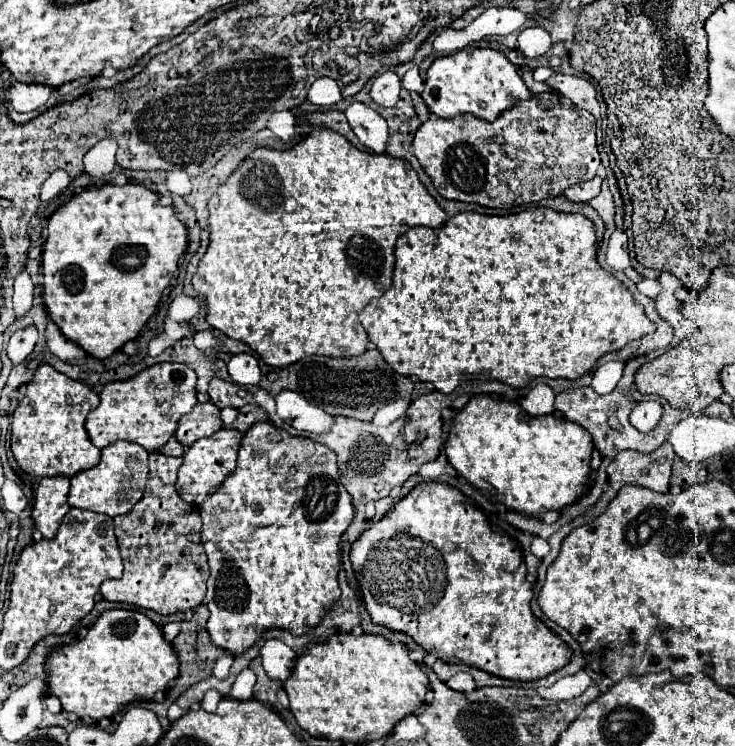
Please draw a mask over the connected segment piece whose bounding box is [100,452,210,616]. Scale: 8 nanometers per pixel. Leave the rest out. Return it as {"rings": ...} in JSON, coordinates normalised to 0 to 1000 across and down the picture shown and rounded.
{"rings":[[[204,606],[204,641],[196,665],[180,686],[155,694],[161,732],[169,748],[169,772],[163,777],[144,777],[136,788],[150,807],[171,807],[215,823],[237,823],[264,818],[278,807],[283,751],[272,727],[272,689],[264,676],[245,668],[239,657],[239,638],[248,614]]]}

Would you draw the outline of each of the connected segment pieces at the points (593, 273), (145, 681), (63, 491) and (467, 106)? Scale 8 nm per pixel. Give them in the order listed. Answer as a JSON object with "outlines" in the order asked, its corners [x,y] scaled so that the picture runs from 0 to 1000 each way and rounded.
{"outlines":[[[[729,276],[705,287],[691,287],[691,290],[659,290],[648,284],[629,284],[612,292],[601,306],[577,306],[577,303],[558,306],[539,324],[539,359],[536,359],[533,386],[522,391],[522,397],[506,402],[490,418],[487,426],[495,442],[501,445],[503,458],[517,469],[520,480],[539,499],[550,504],[563,504],[571,512],[588,512],[596,525],[607,525],[607,528],[623,520],[631,509],[648,507],[650,501],[653,501],[653,509],[678,509],[697,520],[718,520],[718,512],[732,504],[786,509],[795,501],[800,501],[803,493],[811,488],[811,483],[819,480],[822,475],[838,472],[849,466],[854,458],[868,456],[893,442],[893,434],[876,421],[876,410],[871,410],[863,402],[857,389],[830,365],[819,362],[816,354],[811,351],[808,300],[789,287],[762,287],[762,284],[754,284],[751,279],[729,279]]],[[[144,818],[133,826],[128,839],[112,858],[101,863],[73,869],[63,885],[63,903],[65,903],[65,928],[79,933],[84,941],[87,954],[103,957],[106,962],[152,962],[152,957],[163,954],[169,946],[180,941],[199,941],[207,938],[212,928],[229,925],[242,906],[245,885],[237,877],[234,863],[223,855],[220,842],[212,839],[199,823],[188,818]]],[[[87,638],[57,641],[54,651],[49,654],[44,694],[46,694],[49,708],[65,724],[71,724],[76,718],[84,694],[95,684],[95,676],[90,676],[93,654],[95,654],[95,643]]],[[[631,64],[620,72],[593,78],[582,94],[574,123],[574,134],[596,158],[615,161],[623,153],[642,153],[664,164],[675,161],[707,134],[721,134],[721,129],[702,88],[683,70],[669,64]]]]}

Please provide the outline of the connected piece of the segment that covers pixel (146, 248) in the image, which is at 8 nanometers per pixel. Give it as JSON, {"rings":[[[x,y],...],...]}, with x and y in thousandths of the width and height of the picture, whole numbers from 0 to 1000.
{"rings":[[[141,247],[133,249],[128,255],[114,255],[109,260],[103,260],[95,271],[90,271],[87,276],[82,276],[65,295],[65,319],[60,324],[60,338],[57,338],[57,359],[60,359],[60,408],[68,418],[71,432],[82,440],[82,445],[98,456],[101,461],[106,461],[112,469],[117,469],[120,475],[125,475],[133,483],[141,483],[147,477],[152,477],[158,469],[163,469],[171,458],[188,453],[190,442],[199,437],[201,426],[212,418],[215,405],[220,399],[220,391],[234,381],[234,370],[242,362],[242,349],[250,340],[250,335],[256,332],[256,314],[253,314],[253,303],[239,292],[239,284],[234,276],[220,276],[218,273],[218,263],[210,260],[207,255],[201,255],[193,247],[169,247],[169,249],[152,249],[152,247]]]}

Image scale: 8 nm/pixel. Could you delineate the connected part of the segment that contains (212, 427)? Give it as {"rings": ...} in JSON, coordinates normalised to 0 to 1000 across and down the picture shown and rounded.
{"rings":[[[288,539],[267,542],[256,555],[250,555],[242,566],[239,587],[250,601],[259,601],[269,587],[288,584],[305,571],[299,560],[299,550]]]}

